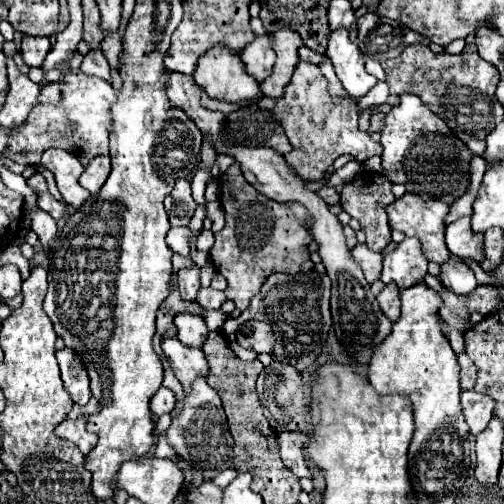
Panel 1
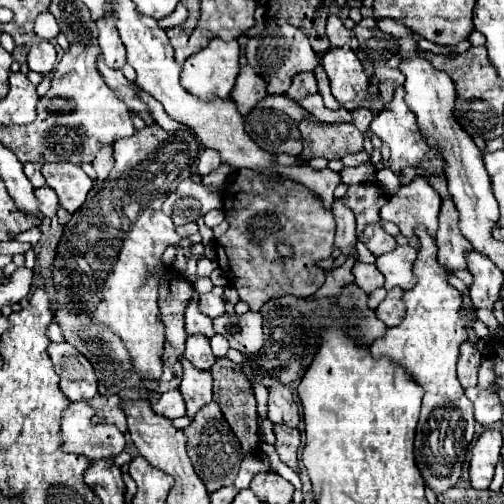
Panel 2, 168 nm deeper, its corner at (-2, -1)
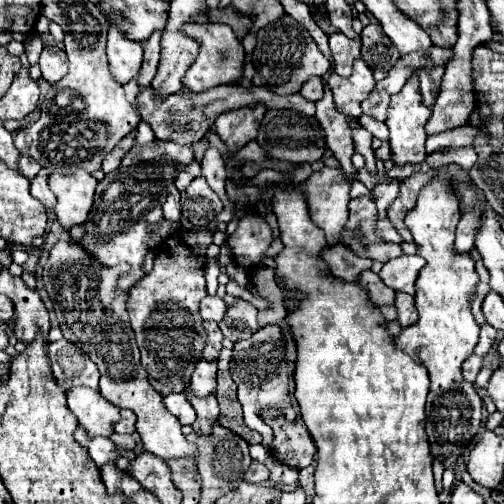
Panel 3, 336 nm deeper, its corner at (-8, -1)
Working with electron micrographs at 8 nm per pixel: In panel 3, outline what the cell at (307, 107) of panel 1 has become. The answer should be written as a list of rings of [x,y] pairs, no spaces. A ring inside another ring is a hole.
[[[312,78],[308,82],[304,82],[304,88],[300,88],[300,94],[306,98],[306,100],[312,100],[312,102],[318,102],[322,98],[322,80],[320,78]]]

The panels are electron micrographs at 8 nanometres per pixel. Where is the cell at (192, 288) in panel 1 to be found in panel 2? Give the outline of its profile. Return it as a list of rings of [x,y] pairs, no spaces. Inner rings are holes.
[[[194,298],[186,308],[186,332],[192,336],[202,334],[206,338],[212,338],[216,334],[212,328],[212,318],[202,316],[202,312],[198,312],[198,298]]]

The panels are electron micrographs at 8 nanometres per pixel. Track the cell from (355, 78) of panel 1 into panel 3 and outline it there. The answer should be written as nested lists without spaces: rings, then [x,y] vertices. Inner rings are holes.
[[[362,58],[354,60],[354,70],[350,76],[340,76],[336,72],[330,74],[328,86],[334,94],[334,104],[338,112],[358,118],[362,114],[360,102],[368,98],[368,94],[374,90],[374,78],[372,70],[364,64]]]

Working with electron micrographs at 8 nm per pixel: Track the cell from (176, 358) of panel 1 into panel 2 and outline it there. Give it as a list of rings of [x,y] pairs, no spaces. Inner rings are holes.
[[[184,358],[182,366],[184,366],[184,378],[178,390],[186,400],[186,416],[194,418],[202,406],[212,402],[212,376],[210,372],[198,372]]]

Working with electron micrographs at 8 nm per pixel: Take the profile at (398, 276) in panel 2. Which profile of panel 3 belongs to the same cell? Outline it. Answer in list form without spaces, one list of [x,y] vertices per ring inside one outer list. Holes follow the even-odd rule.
[[[402,254],[400,258],[388,260],[382,266],[380,278],[384,280],[386,286],[390,286],[396,292],[414,294],[414,284],[416,284],[416,278],[418,278],[424,264],[426,264],[426,260],[420,256]]]

